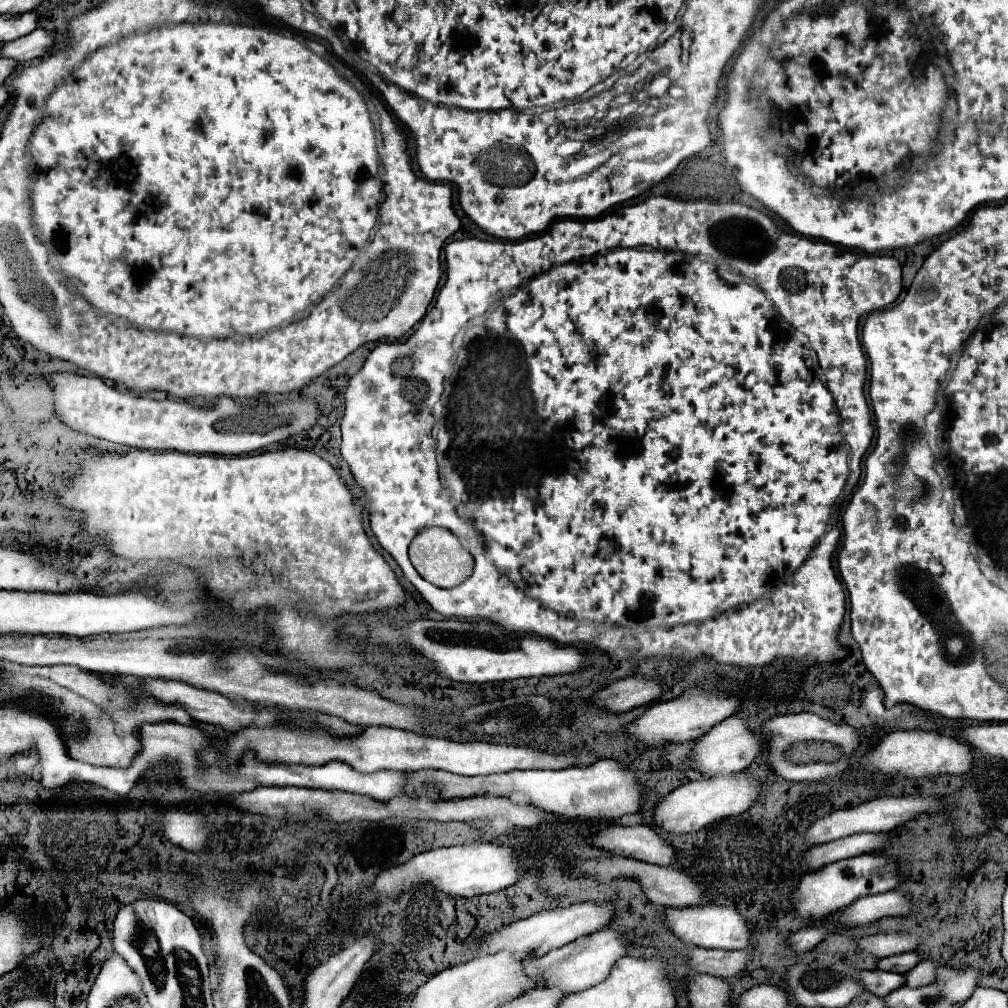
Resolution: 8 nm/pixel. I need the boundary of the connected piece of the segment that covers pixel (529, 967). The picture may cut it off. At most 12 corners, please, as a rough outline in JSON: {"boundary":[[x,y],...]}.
{"boundary":[[601,929],[525,961],[537,987],[579,993],[627,951]]}

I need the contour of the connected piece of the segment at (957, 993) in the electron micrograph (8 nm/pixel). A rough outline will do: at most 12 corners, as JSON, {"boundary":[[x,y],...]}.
{"boundary":[[949,967],[935,971],[949,1001],[959,1005],[979,985],[973,969]]}

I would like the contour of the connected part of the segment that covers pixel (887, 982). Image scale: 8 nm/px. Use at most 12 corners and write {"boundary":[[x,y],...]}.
{"boundary":[[861,971],[865,991],[887,997],[903,985],[903,975]]}

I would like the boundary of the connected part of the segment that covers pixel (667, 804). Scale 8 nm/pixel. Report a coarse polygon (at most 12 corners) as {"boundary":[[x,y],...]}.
{"boundary":[[749,773],[701,777],[669,791],[653,821],[695,833],[745,813],[757,799]]}

